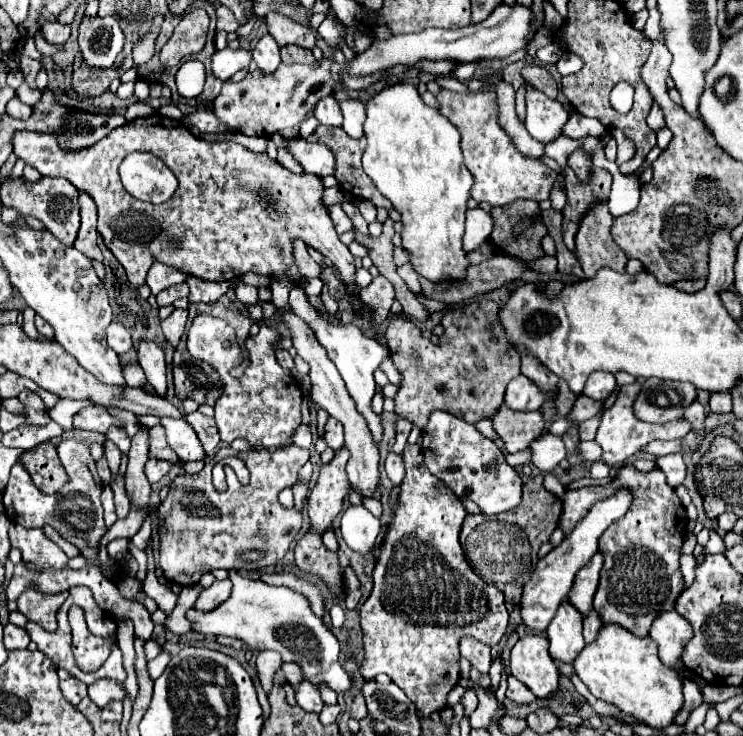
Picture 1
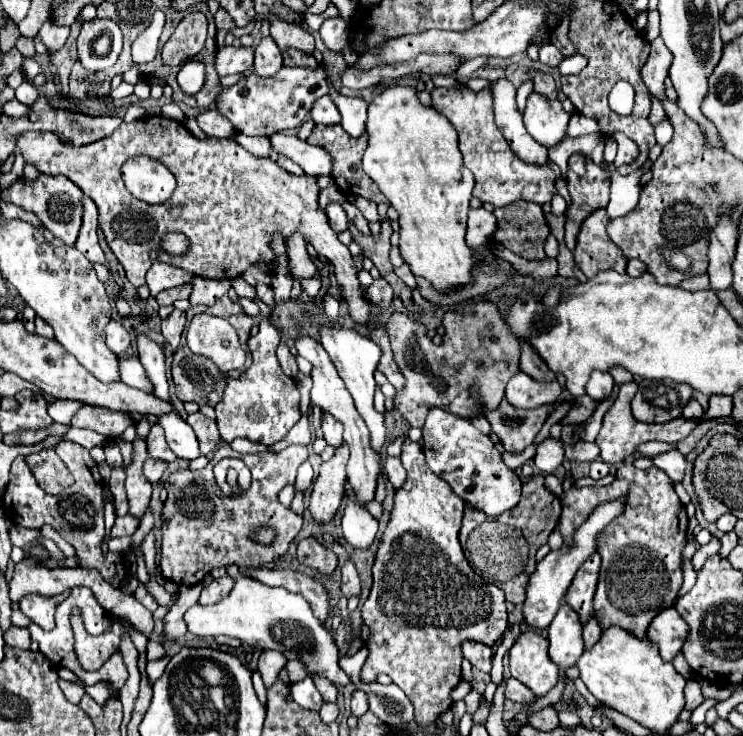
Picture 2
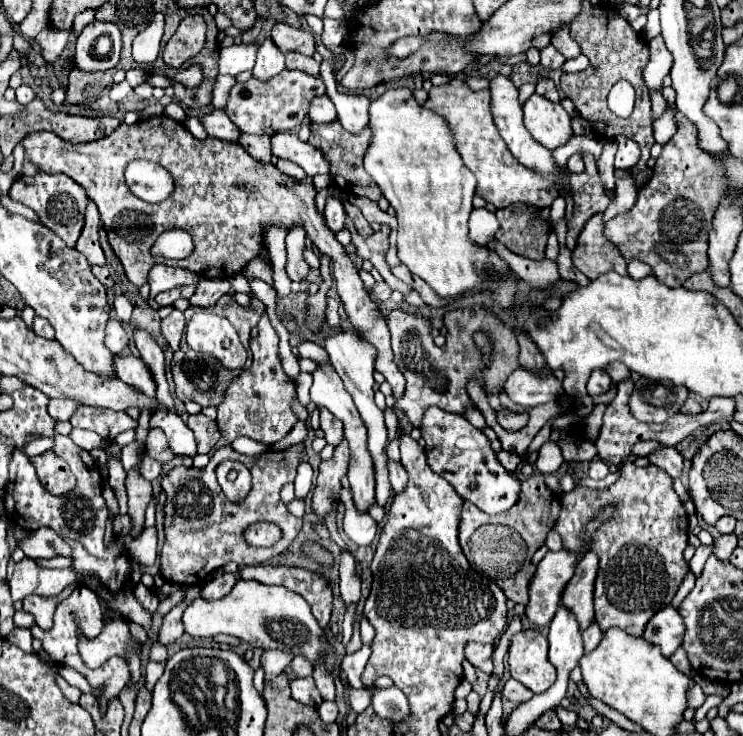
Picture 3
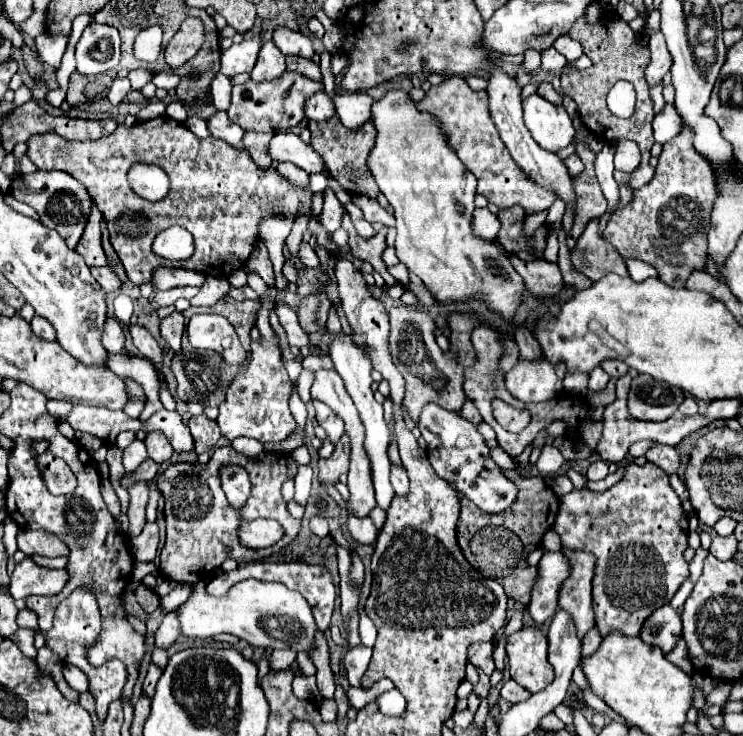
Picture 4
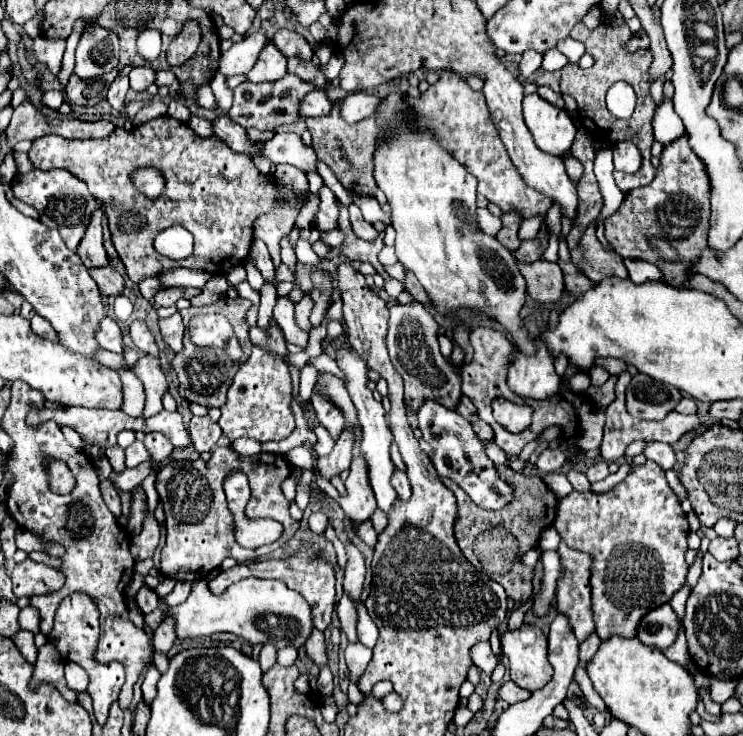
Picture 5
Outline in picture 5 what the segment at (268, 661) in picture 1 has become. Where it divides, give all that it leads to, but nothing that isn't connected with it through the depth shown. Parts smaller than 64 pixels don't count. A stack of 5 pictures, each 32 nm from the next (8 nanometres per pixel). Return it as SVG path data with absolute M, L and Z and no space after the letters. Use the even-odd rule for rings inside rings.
M282 648L276 652L276 664L280 664L280 666L292 666L296 662L296 658L298 658L296 648Z

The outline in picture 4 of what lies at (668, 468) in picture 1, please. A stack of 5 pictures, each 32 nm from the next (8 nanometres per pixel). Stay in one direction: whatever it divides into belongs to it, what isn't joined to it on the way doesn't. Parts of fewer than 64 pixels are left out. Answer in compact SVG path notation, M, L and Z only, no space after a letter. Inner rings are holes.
M654 444L648 452L646 452L648 462L660 466L666 474L678 474L682 462L680 462L680 454L674 446L662 446L662 444Z

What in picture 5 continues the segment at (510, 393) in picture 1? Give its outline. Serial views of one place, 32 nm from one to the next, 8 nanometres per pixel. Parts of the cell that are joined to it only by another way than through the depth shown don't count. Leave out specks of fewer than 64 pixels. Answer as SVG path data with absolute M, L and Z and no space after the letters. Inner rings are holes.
M536 340L536 356L516 356L508 370L508 386L524 400L546 400L560 390L560 376L554 372L552 356Z

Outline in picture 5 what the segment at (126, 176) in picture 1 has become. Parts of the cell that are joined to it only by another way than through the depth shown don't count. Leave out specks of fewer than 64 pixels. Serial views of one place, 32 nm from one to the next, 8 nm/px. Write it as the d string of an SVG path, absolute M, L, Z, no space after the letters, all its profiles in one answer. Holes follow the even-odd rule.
M138 168L132 172L130 180L134 188L148 198L158 198L166 190L166 178L156 168Z

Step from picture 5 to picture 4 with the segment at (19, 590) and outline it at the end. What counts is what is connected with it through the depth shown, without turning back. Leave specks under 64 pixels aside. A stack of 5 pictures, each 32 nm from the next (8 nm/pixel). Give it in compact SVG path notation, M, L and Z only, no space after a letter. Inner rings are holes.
M24 558L16 564L10 576L11 596L23 599L30 595L52 596L58 594L70 580L68 570L50 570L38 566L32 558Z

